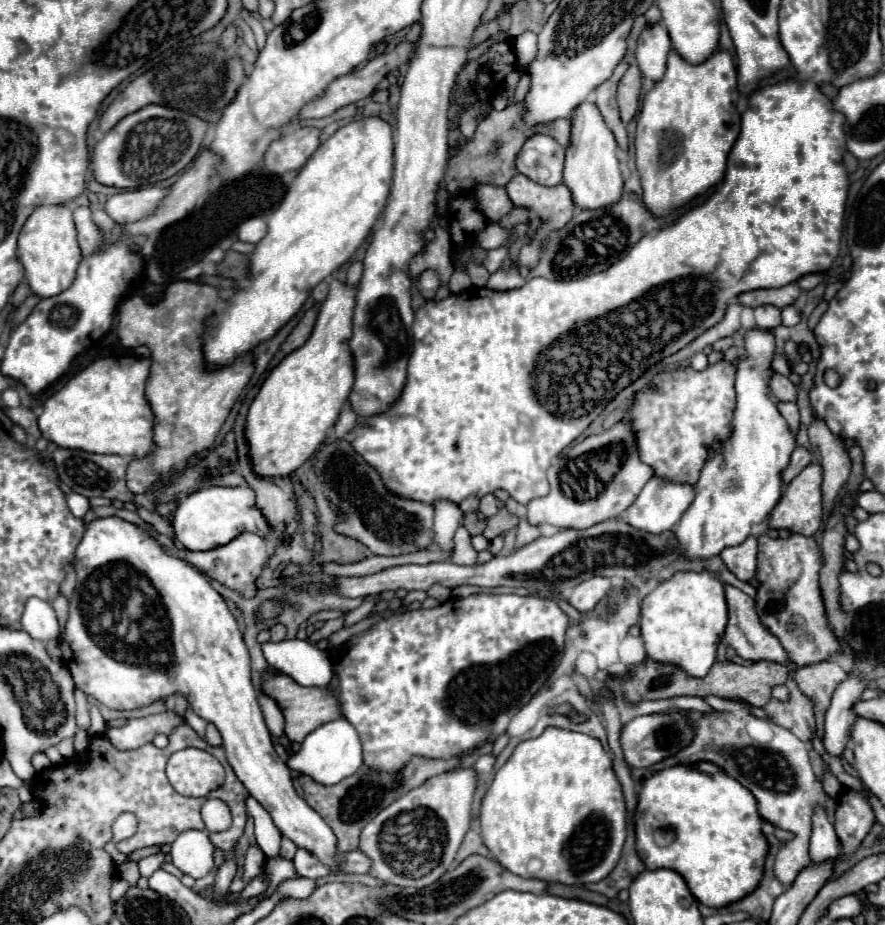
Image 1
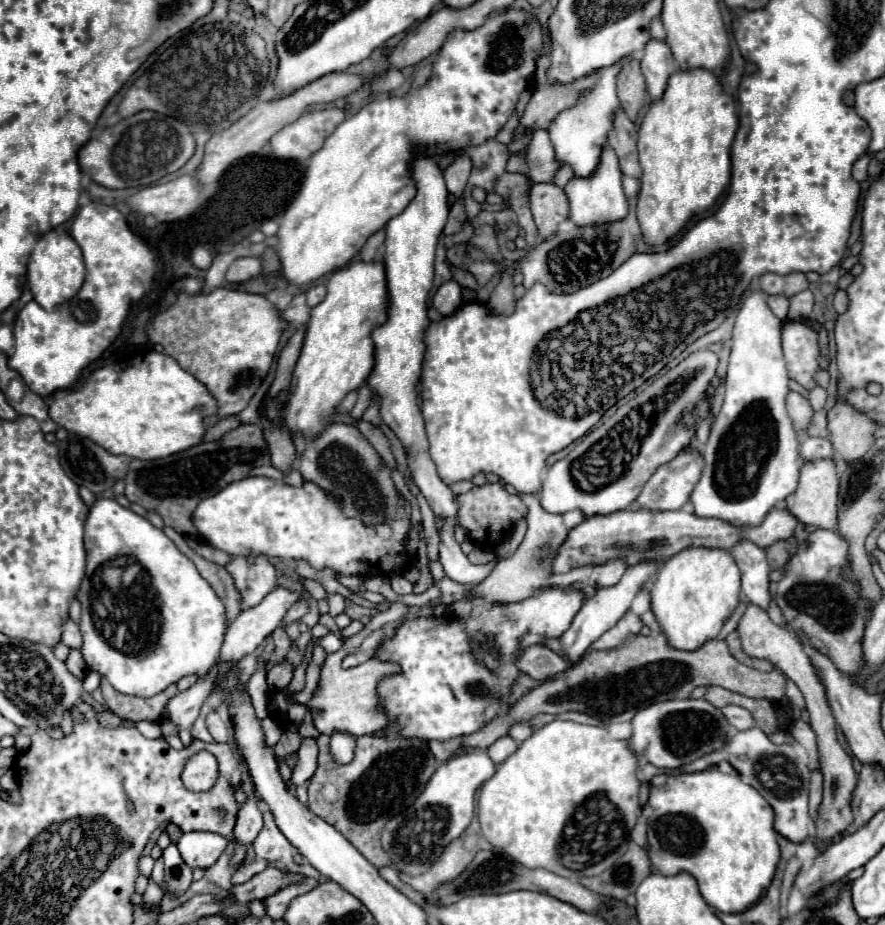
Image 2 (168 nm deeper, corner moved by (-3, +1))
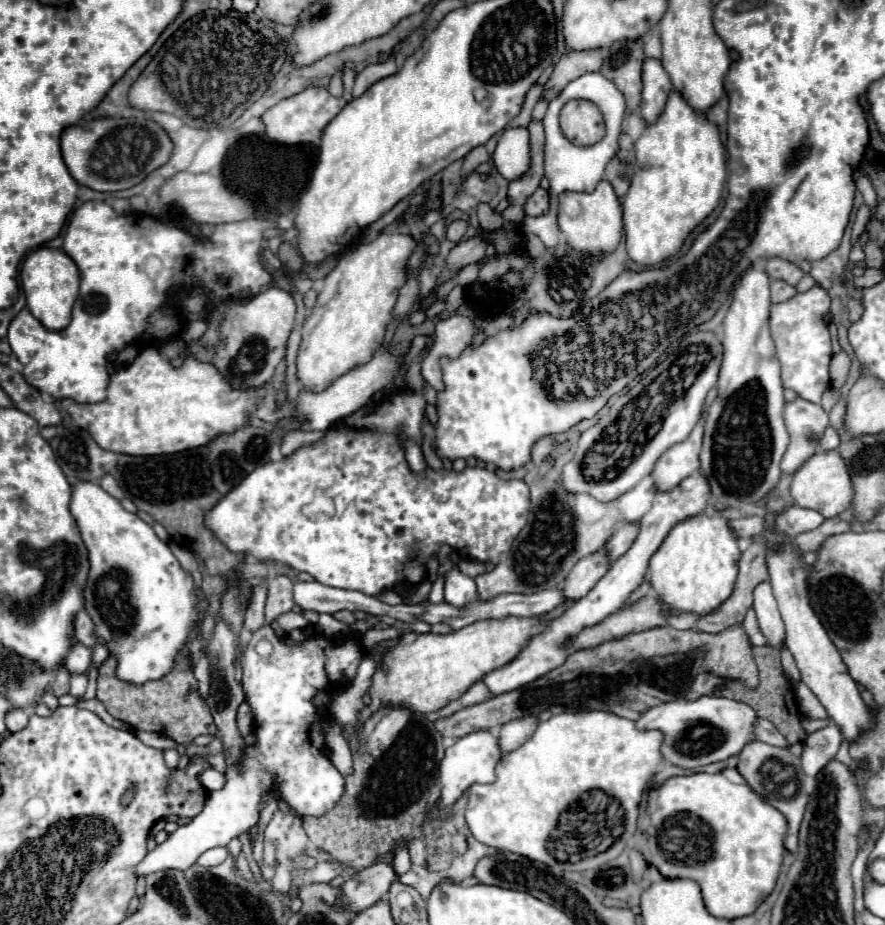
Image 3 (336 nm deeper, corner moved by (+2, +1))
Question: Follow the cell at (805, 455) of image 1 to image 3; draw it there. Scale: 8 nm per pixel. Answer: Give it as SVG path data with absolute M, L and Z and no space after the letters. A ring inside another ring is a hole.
M828 427L828 429L826 429L826 433L824 433L824 437L822 437L820 449L822 449L822 451L838 449L838 445L840 445L840 435L838 435L838 431L836 431L834 427Z

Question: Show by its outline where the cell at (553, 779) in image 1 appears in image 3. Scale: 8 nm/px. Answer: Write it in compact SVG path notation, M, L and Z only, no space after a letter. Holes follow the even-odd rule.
M584 711L584 713L560 713L550 717L548 721L538 723L534 735L518 749L504 753L498 767L496 767L496 781L490 785L480 785L474 783L468 789L468 805L466 805L466 823L472 831L472 835L490 847L496 847L500 851L512 851L518 855L526 855L528 859L546 863L548 867L554 867L558 863L558 869L562 871L584 871L584 869L592 869L598 867L610 859L616 859L622 849L626 847L626 841L632 837L632 833L636 831L636 819L638 819L638 803L642 801L642 793L648 785L648 781L654 777L654 769L664 761L660 747L664 741L664 733L662 731L646 731L646 729L638 729L634 721L618 717L610 711Z

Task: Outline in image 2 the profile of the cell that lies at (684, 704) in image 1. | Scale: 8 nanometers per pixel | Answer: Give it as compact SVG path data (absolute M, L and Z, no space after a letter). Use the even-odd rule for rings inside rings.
M727 705L727 707L721 709L721 713L723 713L723 717L729 719L729 723L731 723L735 729L739 729L739 731L753 727L753 717L751 717L751 713L749 713L747 709L743 709L743 707Z

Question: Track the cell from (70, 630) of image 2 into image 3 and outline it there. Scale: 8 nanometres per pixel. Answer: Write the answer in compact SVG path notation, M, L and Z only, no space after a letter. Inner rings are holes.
M76 643L66 659L66 669L70 675L88 675L92 663L92 649Z

